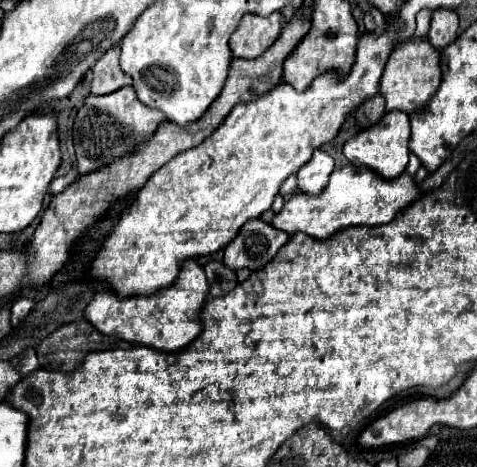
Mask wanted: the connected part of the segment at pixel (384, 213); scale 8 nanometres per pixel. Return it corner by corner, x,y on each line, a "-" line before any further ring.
346,165
346,167
334,169
334,173
330,175
328,187
320,195
310,197
308,193
296,191
284,203
282,211
274,215
270,223
276,229
286,231
288,235
302,231
314,239
326,239
346,227
356,227
356,225
374,227
374,225
388,223
394,219
398,211
402,211
418,197
420,197
418,185
408,173
402,173
400,177
386,181
380,175
376,175
372,169
366,169
362,165

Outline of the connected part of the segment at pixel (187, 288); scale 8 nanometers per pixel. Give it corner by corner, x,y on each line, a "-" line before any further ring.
188,259
184,261
174,285
154,293
152,297
126,297
120,301
120,297
110,291
96,293
86,307
86,319
104,335
112,335
134,345
146,345
158,351
174,353
190,345
190,341
200,335
202,321
198,319
198,315
206,301
208,287
210,285
206,281
204,269
194,259

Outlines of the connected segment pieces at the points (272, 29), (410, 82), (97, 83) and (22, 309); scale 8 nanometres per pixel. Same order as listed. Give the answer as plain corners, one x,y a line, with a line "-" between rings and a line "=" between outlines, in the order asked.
272,13
268,17
246,15
238,29
230,37
230,49
236,59
256,59
262,55
280,35
282,15
=
410,37
402,41
402,45
398,45
398,49
394,49
394,53
390,55
380,79
380,93
386,99
386,109
398,109
404,113
414,113
422,109
428,99
438,91
440,75
440,51
430,45
428,37
=
116,45
114,49
108,49
92,67
92,95
108,95
114,93
126,85
132,85
132,77
126,75
120,65
120,47
=
20,297
14,305
12,305
12,325
14,327
18,327
20,325
20,321
32,311
32,307
34,307
34,299
28,299
28,297

